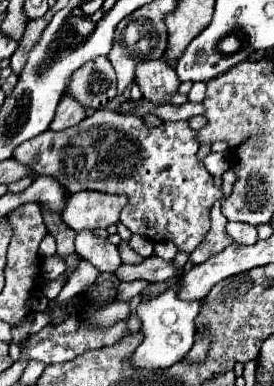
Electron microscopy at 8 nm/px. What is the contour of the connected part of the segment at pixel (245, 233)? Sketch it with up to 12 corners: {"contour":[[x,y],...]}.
{"contour":[[228,222],[226,234],[236,244],[258,240],[256,228]]}

